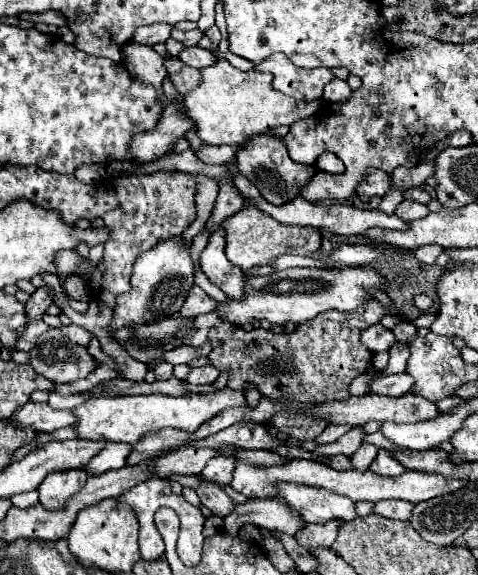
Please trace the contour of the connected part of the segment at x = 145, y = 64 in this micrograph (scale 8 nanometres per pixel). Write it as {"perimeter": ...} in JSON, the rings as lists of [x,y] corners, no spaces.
{"perimeter":[[[126,43],[122,47],[122,55],[128,73],[132,77],[142,79],[144,83],[154,85],[160,97],[160,105],[164,105],[164,95],[162,95],[162,79],[166,77],[164,57],[160,57],[152,47],[138,45],[138,43]]]}

